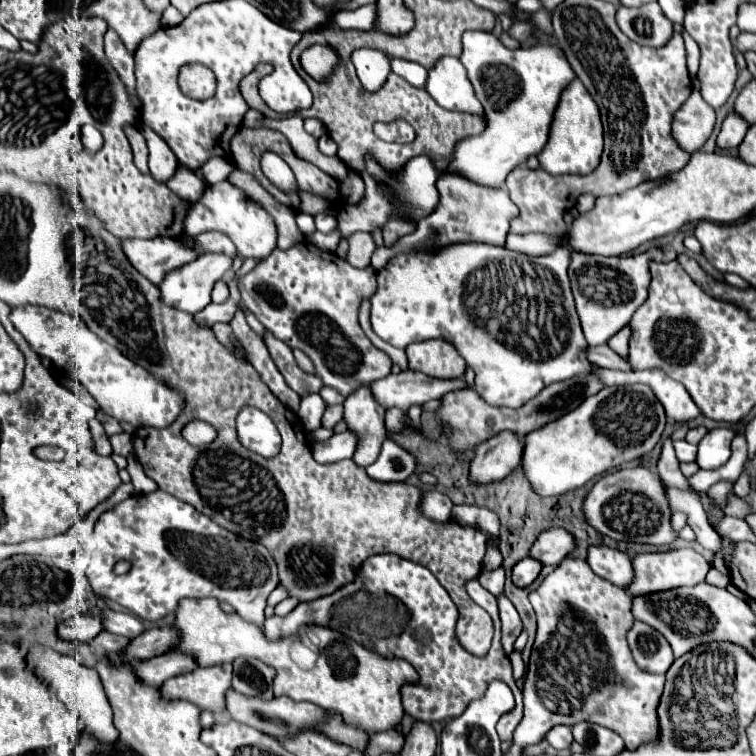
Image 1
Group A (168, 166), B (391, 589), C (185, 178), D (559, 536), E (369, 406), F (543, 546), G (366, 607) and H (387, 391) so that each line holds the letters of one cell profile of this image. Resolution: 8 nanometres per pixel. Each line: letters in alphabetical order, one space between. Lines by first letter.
A
B G
C
D F
E
H

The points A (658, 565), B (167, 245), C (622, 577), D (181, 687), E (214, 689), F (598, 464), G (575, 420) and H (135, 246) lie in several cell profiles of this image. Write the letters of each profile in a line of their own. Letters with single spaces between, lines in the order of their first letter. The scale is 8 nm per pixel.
A
B H
C
D E
F G

